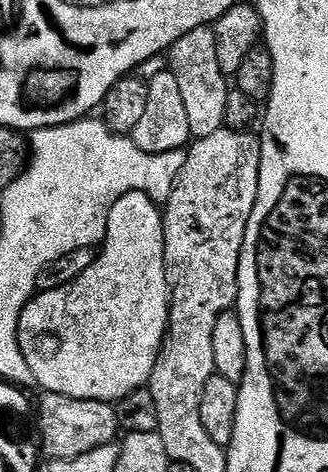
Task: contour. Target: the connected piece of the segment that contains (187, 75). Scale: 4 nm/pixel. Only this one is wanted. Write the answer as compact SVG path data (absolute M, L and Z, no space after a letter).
M214 27L189 30L189 34L185 34L171 47L169 59L169 70L177 78L177 86L181 86L185 110L189 113L189 130L192 137L200 140L209 138L209 134L224 131L229 80L223 75L221 62L217 62L217 38Z

